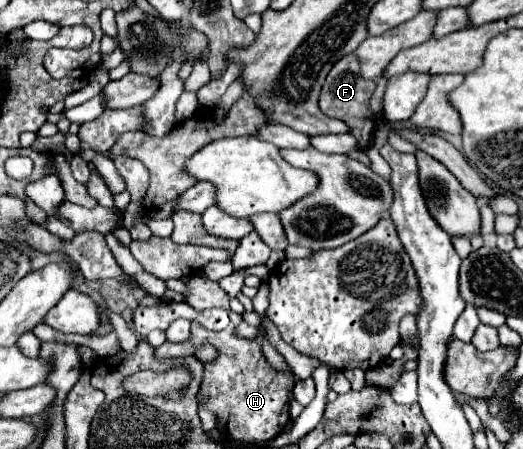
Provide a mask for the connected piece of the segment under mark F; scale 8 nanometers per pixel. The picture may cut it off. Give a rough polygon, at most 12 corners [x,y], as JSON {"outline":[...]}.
{"outline":[[353,54],[331,68],[321,112],[343,120],[363,148],[375,118],[375,82],[361,78]]}

